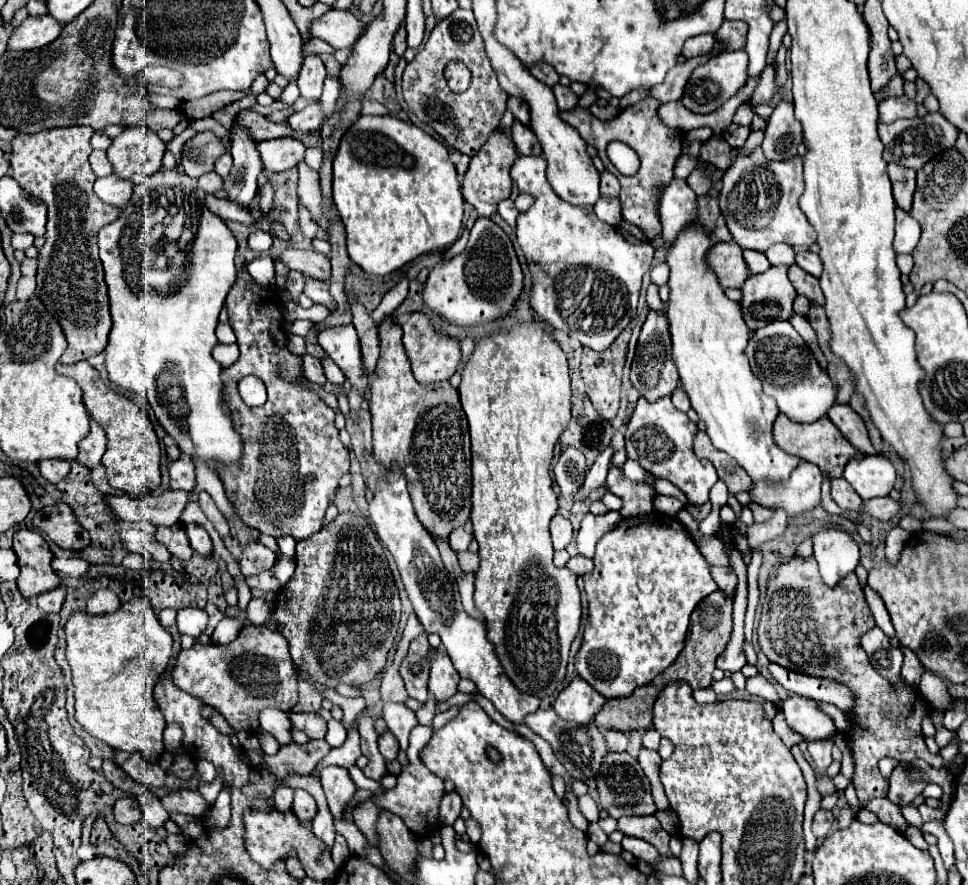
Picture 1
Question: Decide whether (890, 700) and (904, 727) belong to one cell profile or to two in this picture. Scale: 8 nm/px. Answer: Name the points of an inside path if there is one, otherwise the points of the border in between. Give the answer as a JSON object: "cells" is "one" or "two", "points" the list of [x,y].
{"cells":"one","points":[[894,716]]}

